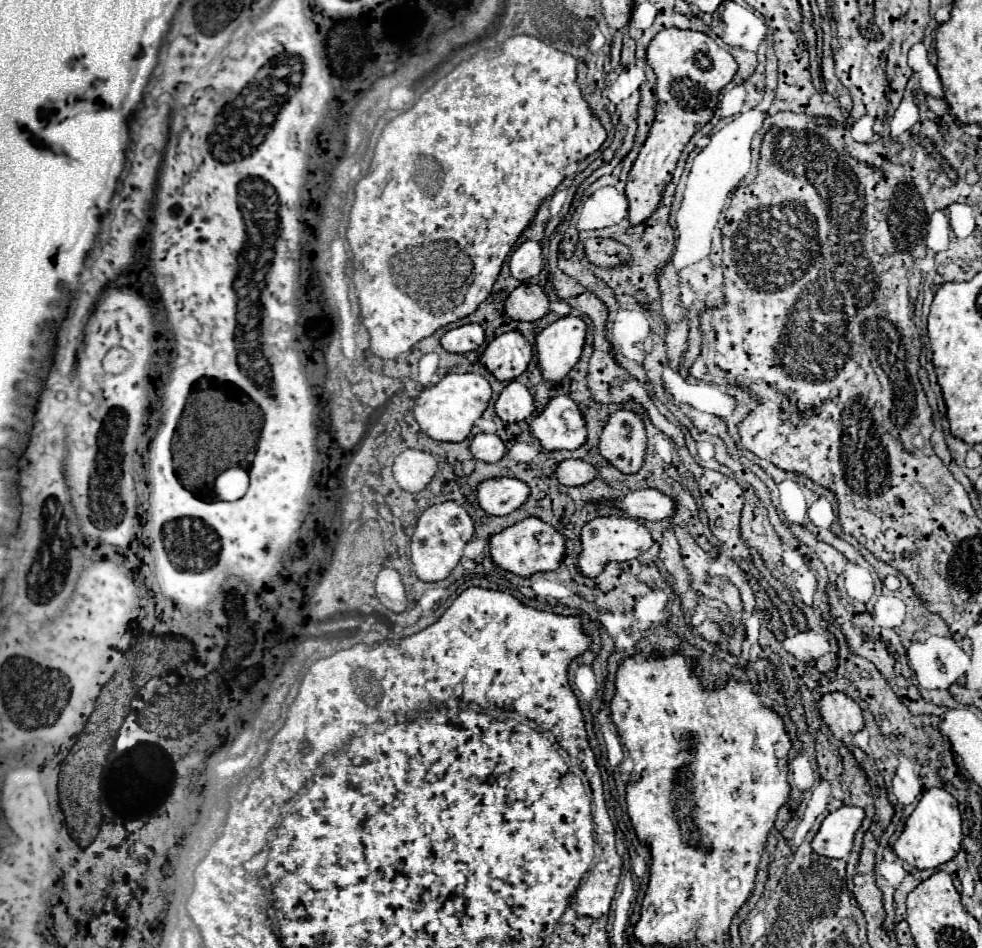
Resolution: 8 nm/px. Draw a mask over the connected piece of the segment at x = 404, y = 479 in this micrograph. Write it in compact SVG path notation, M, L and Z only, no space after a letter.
M403 450L393 464L397 484L407 492L421 492L437 472L437 460L429 452Z

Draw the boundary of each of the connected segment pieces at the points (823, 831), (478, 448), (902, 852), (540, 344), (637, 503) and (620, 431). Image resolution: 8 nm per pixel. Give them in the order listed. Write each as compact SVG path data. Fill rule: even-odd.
M841 806L827 814L819 832L811 840L813 852L827 858L845 858L853 848L853 838L863 818L865 812L857 806Z
M485 432L477 434L471 440L469 450L475 458L483 462L499 462L505 456L505 444L497 434L485 434Z
M931 788L923 794L915 810L907 816L905 826L899 834L899 838L893 844L893 852L905 860L907 864L919 868L919 870L935 870L943 862L951 860L959 848L961 848L961 814L957 808L957 800L943 788Z
M565 316L549 324L535 336L539 370L545 380L559 382L577 364L585 342L585 322Z
M635 490L615 500L605 500L605 504L641 520L663 520L675 510L675 502L659 490Z
M631 410L615 412L603 428L599 452L623 474L637 474L645 456L645 426L639 414Z

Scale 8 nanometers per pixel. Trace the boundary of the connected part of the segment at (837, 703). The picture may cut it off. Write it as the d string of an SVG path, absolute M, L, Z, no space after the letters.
M831 692L825 694L819 702L817 708L821 712L823 722L831 728L833 736L841 740L855 756L855 760L865 766L863 762L867 760L867 754L855 746L851 746L851 736L863 728L863 712L861 708L843 692Z

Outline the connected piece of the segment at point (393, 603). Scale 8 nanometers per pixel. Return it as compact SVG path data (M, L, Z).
M383 568L377 574L375 580L375 590L377 590L377 598L379 602L393 610L393 612L403 612L407 608L407 596L405 596L405 588L401 582L401 576L397 570L393 568Z

